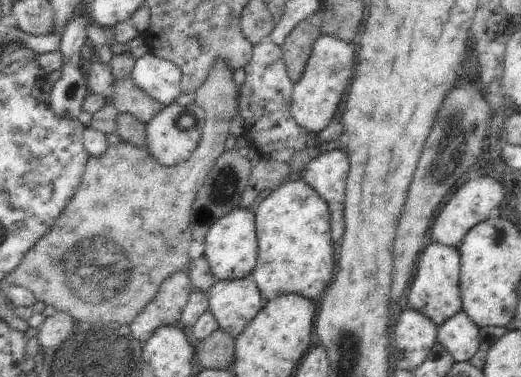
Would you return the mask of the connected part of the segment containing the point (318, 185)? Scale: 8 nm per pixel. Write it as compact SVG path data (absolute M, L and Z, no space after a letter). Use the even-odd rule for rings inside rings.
M342 150L323 152L306 166L304 182L311 186L327 203L332 214L332 238L340 240L344 234L344 188L348 178L348 156Z

